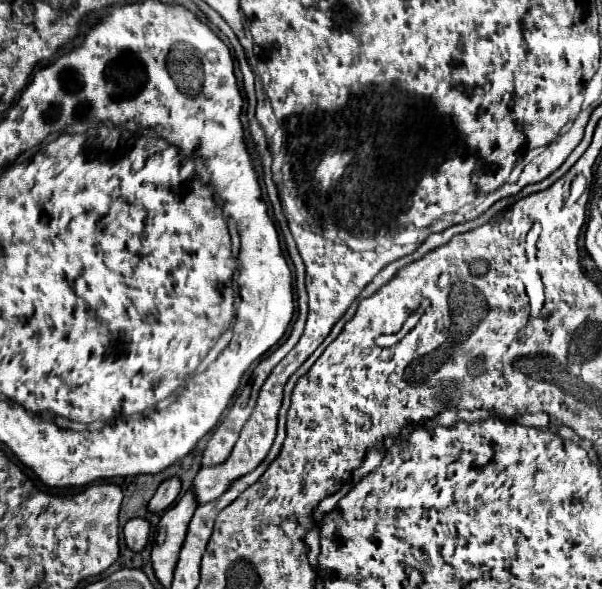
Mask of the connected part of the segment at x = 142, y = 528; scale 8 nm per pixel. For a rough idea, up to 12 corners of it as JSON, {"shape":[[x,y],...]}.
{"shape":[[146,518],[126,522],[124,538],[134,552],[144,550],[150,536]]}

